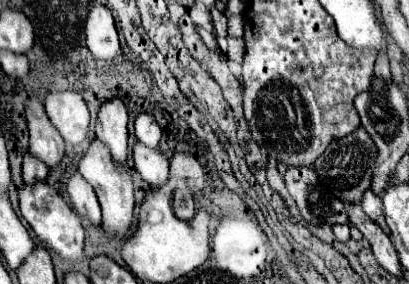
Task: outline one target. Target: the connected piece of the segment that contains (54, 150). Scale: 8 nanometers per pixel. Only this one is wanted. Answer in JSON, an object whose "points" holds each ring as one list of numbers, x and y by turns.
{"points":[[31,96,27,100,25,118,29,128,29,152,41,158,47,166,57,166,65,154,65,144,47,118,47,112,39,98]]}

